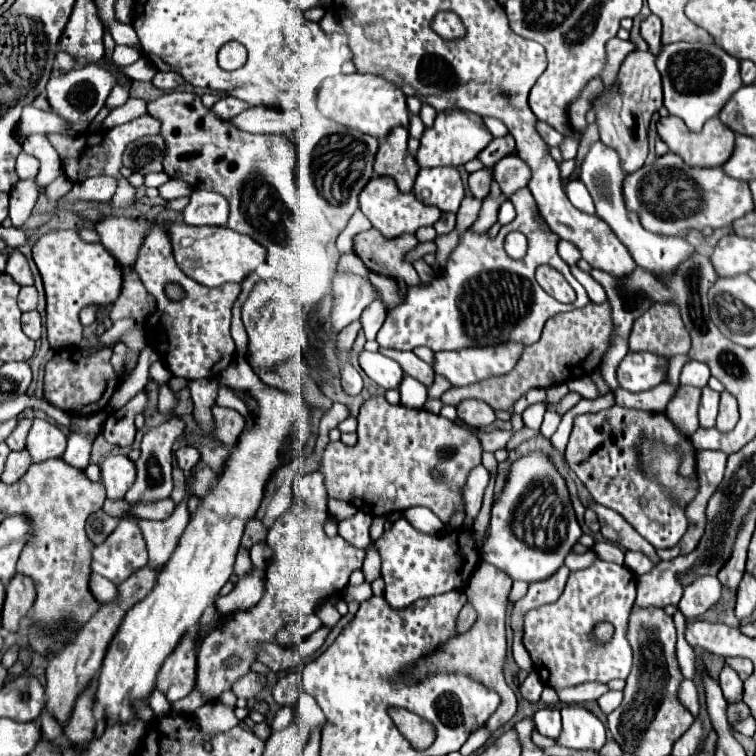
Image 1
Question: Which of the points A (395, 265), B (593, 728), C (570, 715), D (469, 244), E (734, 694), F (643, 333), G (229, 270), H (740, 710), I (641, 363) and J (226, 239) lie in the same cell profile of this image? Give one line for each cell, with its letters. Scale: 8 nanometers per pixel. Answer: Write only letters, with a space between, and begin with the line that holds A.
A
B C
D
E
F
G J
H
I

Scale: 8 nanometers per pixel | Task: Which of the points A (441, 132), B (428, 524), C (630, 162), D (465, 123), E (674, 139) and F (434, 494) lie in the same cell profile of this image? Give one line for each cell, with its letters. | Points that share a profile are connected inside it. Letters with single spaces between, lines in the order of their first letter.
A D
B
C
E
F

